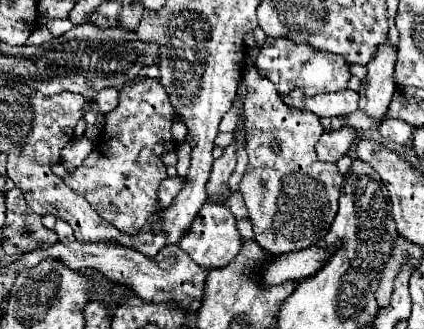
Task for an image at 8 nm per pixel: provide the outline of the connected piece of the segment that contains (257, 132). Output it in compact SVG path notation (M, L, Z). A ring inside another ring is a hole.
M249 63L243 71L243 81L247 87L245 93L245 129L247 129L247 155L249 167L239 183L239 191L245 199L249 209L249 219L253 223L255 241L269 249L275 255L307 249L325 237L333 217L337 213L337 199L339 199L339 185L343 183L343 175L339 173L335 163L323 163L317 159L315 145L323 133L319 117L309 111L293 109L283 103L283 97L277 93L275 85L263 77L253 63ZM271 141L279 141L281 151L271 151Z

